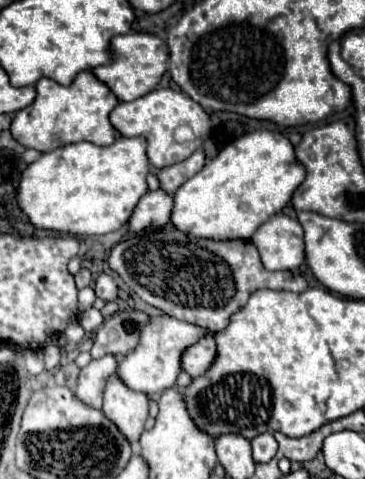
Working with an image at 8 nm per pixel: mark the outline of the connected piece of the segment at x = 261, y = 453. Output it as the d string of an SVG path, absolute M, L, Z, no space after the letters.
M263 433L263 435L257 435L255 439L251 439L251 447L253 447L253 459L257 463L267 463L277 453L277 441L271 433Z

